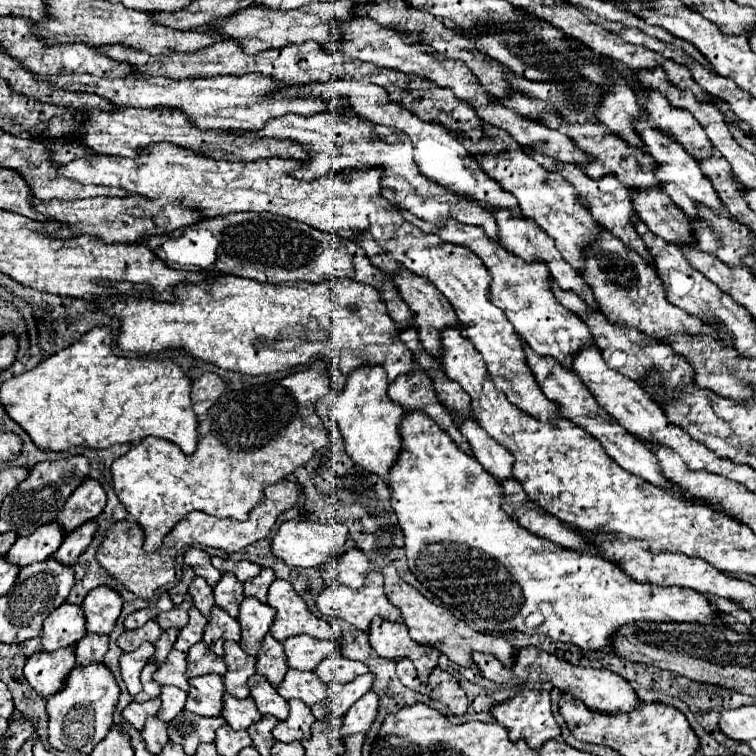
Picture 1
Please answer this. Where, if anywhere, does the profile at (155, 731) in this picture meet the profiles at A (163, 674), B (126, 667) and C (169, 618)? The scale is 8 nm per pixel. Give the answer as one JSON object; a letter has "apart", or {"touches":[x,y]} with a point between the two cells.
{"A":"apart","B":"apart","C":"apart"}

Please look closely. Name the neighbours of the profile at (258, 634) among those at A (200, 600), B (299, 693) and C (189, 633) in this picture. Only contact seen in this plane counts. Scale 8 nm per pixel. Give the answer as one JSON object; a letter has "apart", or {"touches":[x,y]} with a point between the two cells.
{"A":"apart","B":"apart","C":"apart"}

